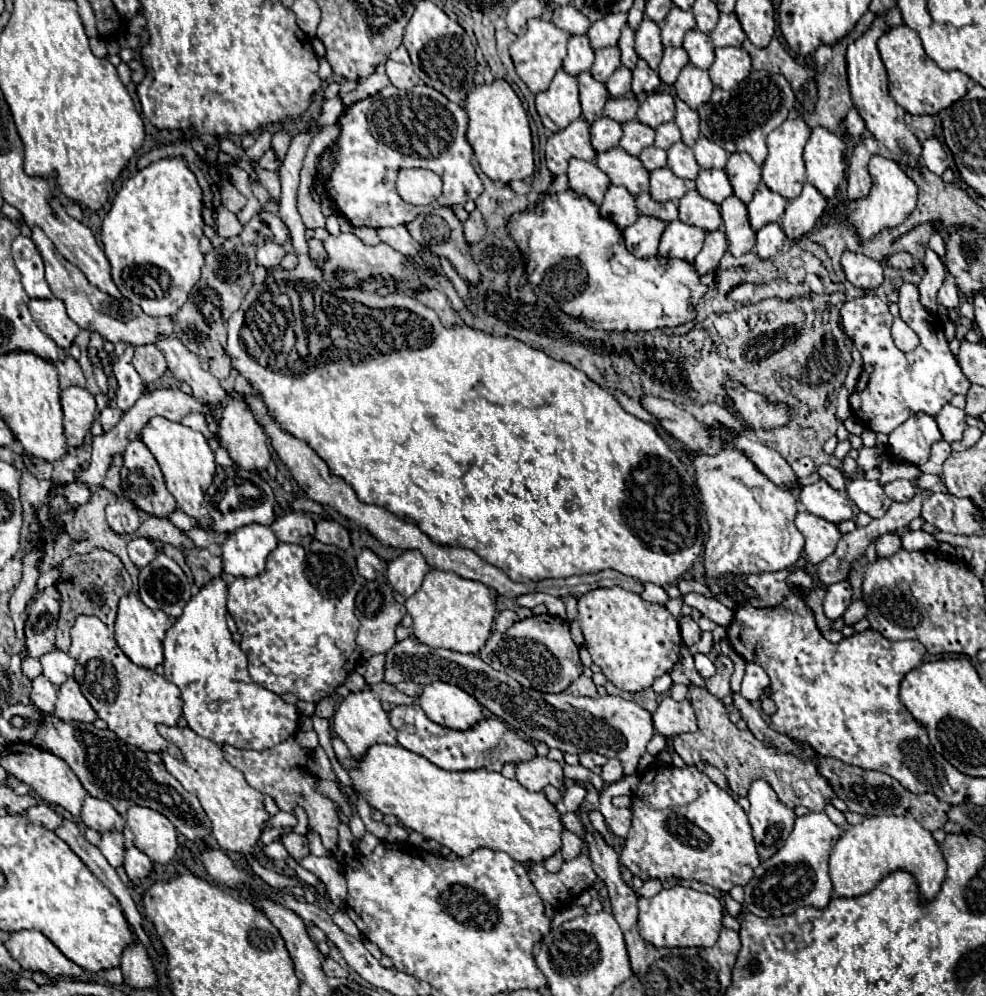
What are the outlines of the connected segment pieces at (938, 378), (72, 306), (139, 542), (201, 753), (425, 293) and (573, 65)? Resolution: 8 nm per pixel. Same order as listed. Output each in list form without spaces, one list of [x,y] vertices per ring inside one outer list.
[[[904,283],[900,287],[898,305],[902,321],[906,321],[920,339],[920,345],[910,353],[904,353],[894,345],[894,339],[890,335],[894,317],[888,311],[888,303],[876,293],[864,293],[860,297],[854,297],[846,301],[840,309],[842,329],[858,349],[862,357],[862,371],[868,377],[864,391],[850,395],[852,413],[872,431],[880,431],[886,435],[892,433],[892,429],[896,429],[900,423],[904,423],[910,417],[910,411],[922,411],[934,417],[954,395],[966,395],[970,389],[970,381],[962,373],[948,347],[942,331],[944,325],[936,319],[934,313],[926,311],[920,305],[918,289],[914,285]]]
[[[32,227],[32,241],[36,243],[36,247],[44,259],[46,281],[48,281],[54,297],[64,301],[68,317],[72,317],[72,321],[76,321],[82,329],[88,327],[90,331],[98,331],[104,339],[108,339],[112,343],[128,341],[130,345],[154,343],[160,333],[172,333],[172,317],[150,317],[138,305],[132,305],[128,299],[116,301],[114,297],[100,293],[100,289],[88,285],[88,279],[84,277],[84,273],[80,273],[80,269],[76,265],[72,265],[68,259],[64,259],[56,251],[54,243],[46,237],[46,233],[40,227]]]
[[[136,537],[128,543],[128,555],[136,567],[144,567],[152,561],[152,557],[156,557],[156,547],[148,539]]]
[[[158,725],[158,731],[164,739],[172,741],[182,751],[184,761],[178,761],[172,755],[162,753],[162,763],[166,771],[172,777],[176,777],[188,793],[198,797],[204,813],[212,821],[212,837],[216,839],[216,843],[228,853],[254,855],[254,847],[262,835],[264,821],[270,817],[262,805],[264,795],[246,783],[244,775],[224,759],[220,745],[216,745],[214,741],[196,735],[190,727]]]
[[[434,287],[422,289],[422,291],[416,291],[416,299],[422,301],[426,307],[434,309],[436,315],[440,317],[440,321],[442,321],[444,325],[456,323],[456,311],[452,309],[448,297],[446,297],[442,291],[438,291],[438,289],[434,289]]]
[[[572,35],[568,39],[568,55],[564,59],[564,71],[568,75],[578,75],[582,71],[590,71],[594,63],[594,49],[586,35]]]

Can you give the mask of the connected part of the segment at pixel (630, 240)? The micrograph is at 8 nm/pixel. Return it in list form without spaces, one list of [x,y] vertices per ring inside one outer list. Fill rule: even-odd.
[[[640,215],[638,221],[630,227],[624,229],[624,241],[626,241],[626,249],[642,259],[654,257],[658,253],[658,243],[660,243],[660,235],[664,231],[664,221],[656,221],[654,217],[644,217]]]

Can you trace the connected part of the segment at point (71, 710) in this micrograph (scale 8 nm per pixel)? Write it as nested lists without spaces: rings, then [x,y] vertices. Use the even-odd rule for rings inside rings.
[[[70,677],[60,689],[58,689],[58,701],[54,715],[62,721],[84,721],[94,723],[98,719],[96,711],[88,703],[88,699],[82,695],[78,683]]]

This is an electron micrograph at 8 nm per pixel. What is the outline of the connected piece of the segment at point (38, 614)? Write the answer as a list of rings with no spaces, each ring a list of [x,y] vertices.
[[[46,587],[32,603],[24,635],[26,635],[26,655],[30,657],[42,657],[44,653],[50,653],[54,649],[54,631],[56,631],[56,619],[60,609],[60,593],[56,593],[56,587]]]

